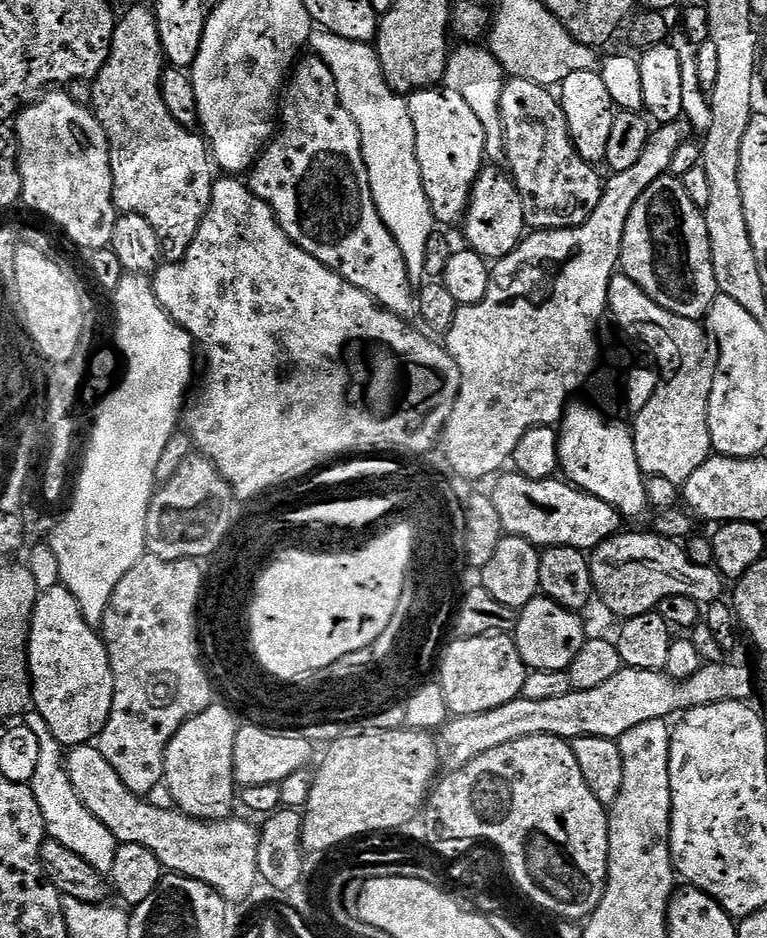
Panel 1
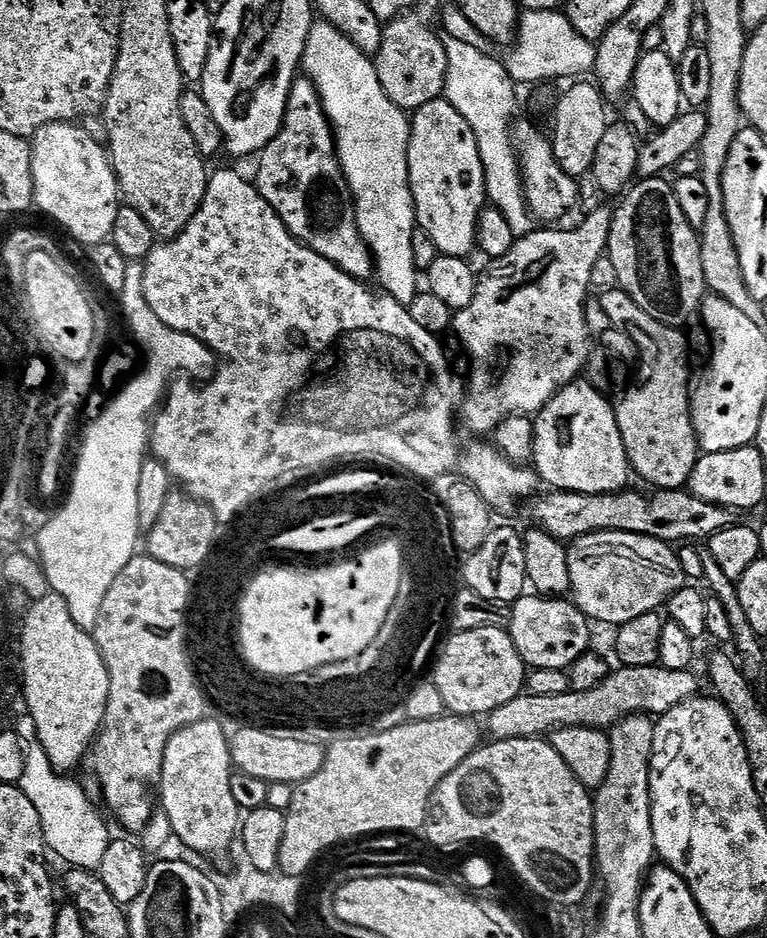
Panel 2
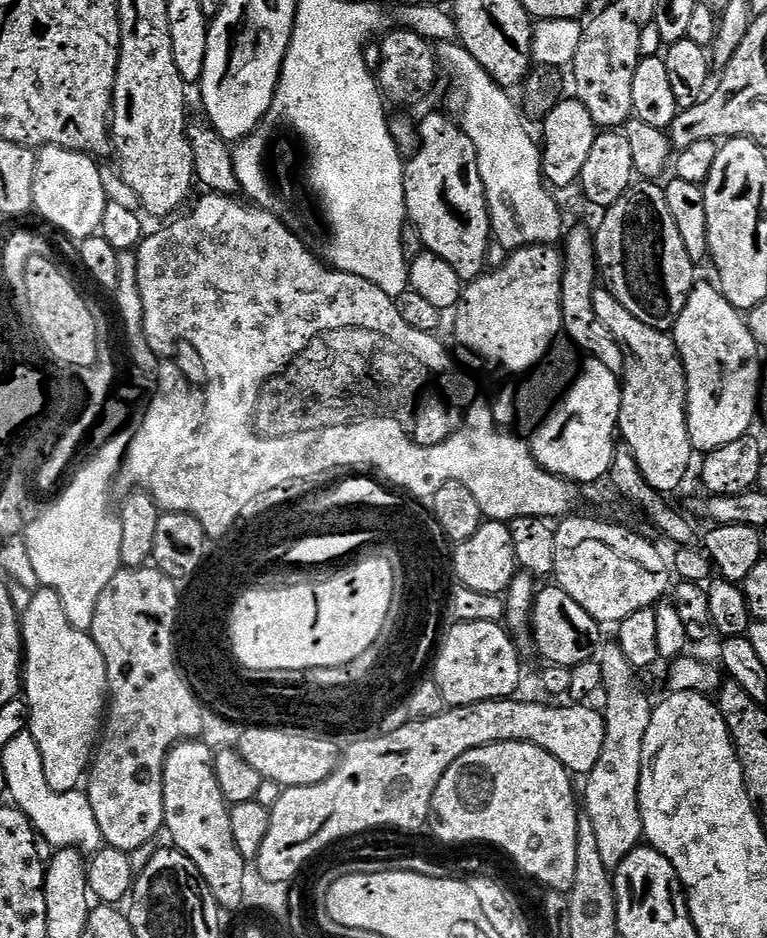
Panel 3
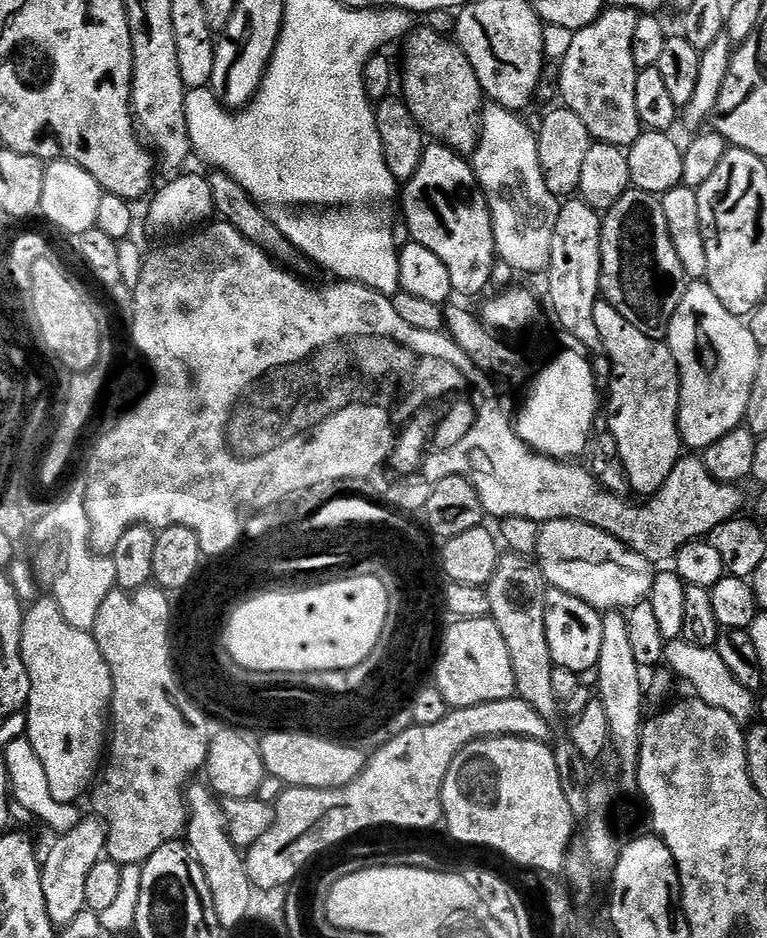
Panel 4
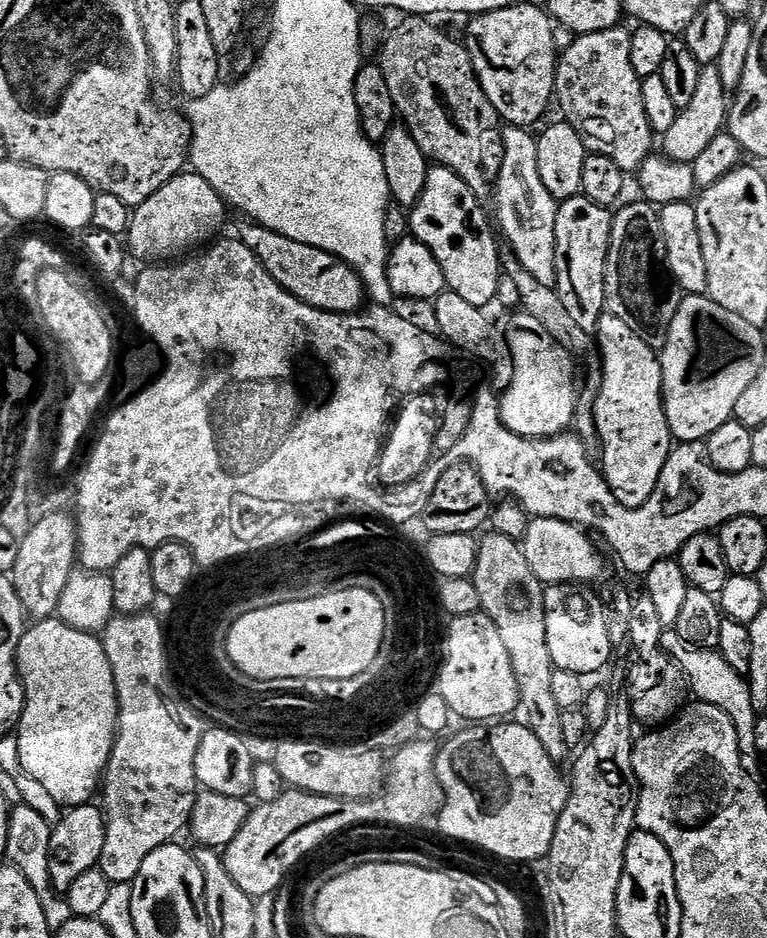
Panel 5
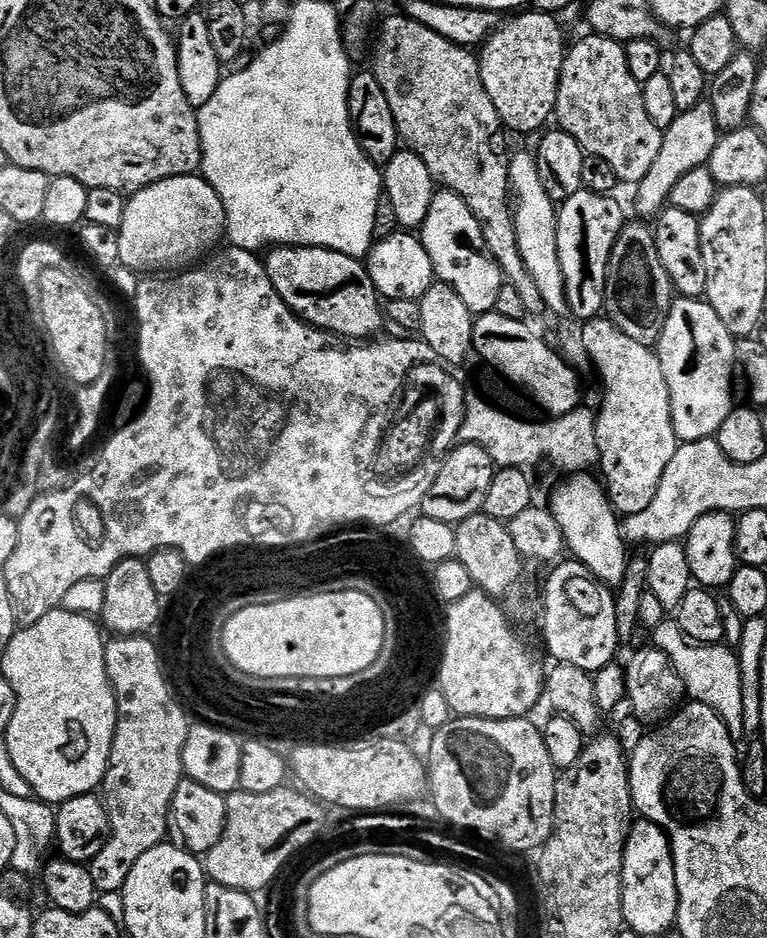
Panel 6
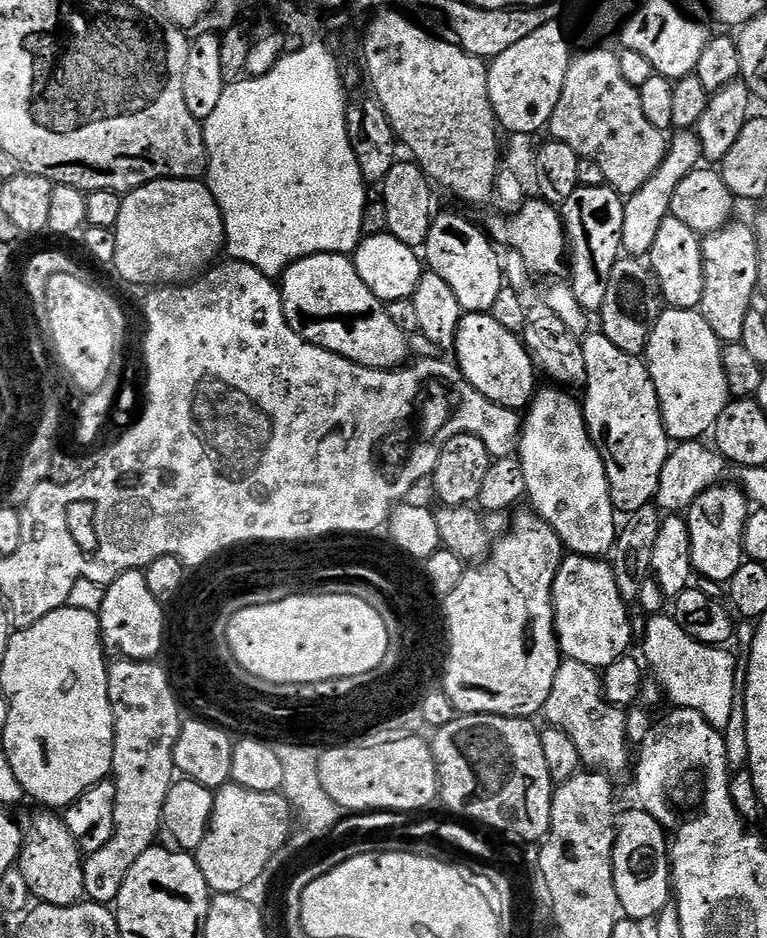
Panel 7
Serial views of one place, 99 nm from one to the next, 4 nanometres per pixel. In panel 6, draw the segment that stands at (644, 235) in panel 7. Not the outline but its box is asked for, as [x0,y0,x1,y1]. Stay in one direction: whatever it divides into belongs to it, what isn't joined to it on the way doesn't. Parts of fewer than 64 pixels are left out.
[635,102,722,218]

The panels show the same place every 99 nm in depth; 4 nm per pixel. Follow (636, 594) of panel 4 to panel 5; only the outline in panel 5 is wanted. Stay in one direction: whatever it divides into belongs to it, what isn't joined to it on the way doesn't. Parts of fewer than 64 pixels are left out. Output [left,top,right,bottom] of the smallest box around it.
[521,517,604,584]

